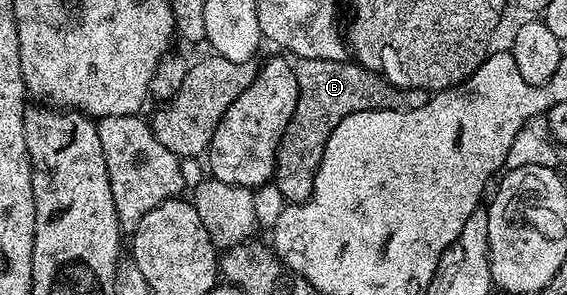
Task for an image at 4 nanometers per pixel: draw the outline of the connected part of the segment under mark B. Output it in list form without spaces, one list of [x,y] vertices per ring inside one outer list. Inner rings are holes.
[[[307,58],[298,59],[293,64],[299,98],[295,114],[291,114],[291,122],[287,122],[287,130],[277,147],[277,162],[273,171],[273,180],[289,204],[301,204],[311,198],[315,174],[319,170],[319,162],[323,162],[327,138],[331,138],[331,130],[335,130],[343,118],[356,112],[370,112],[380,108],[422,108],[429,101],[430,93],[423,89],[412,86],[396,88],[379,73],[361,64],[352,64],[351,61],[349,58],[341,61]]]

